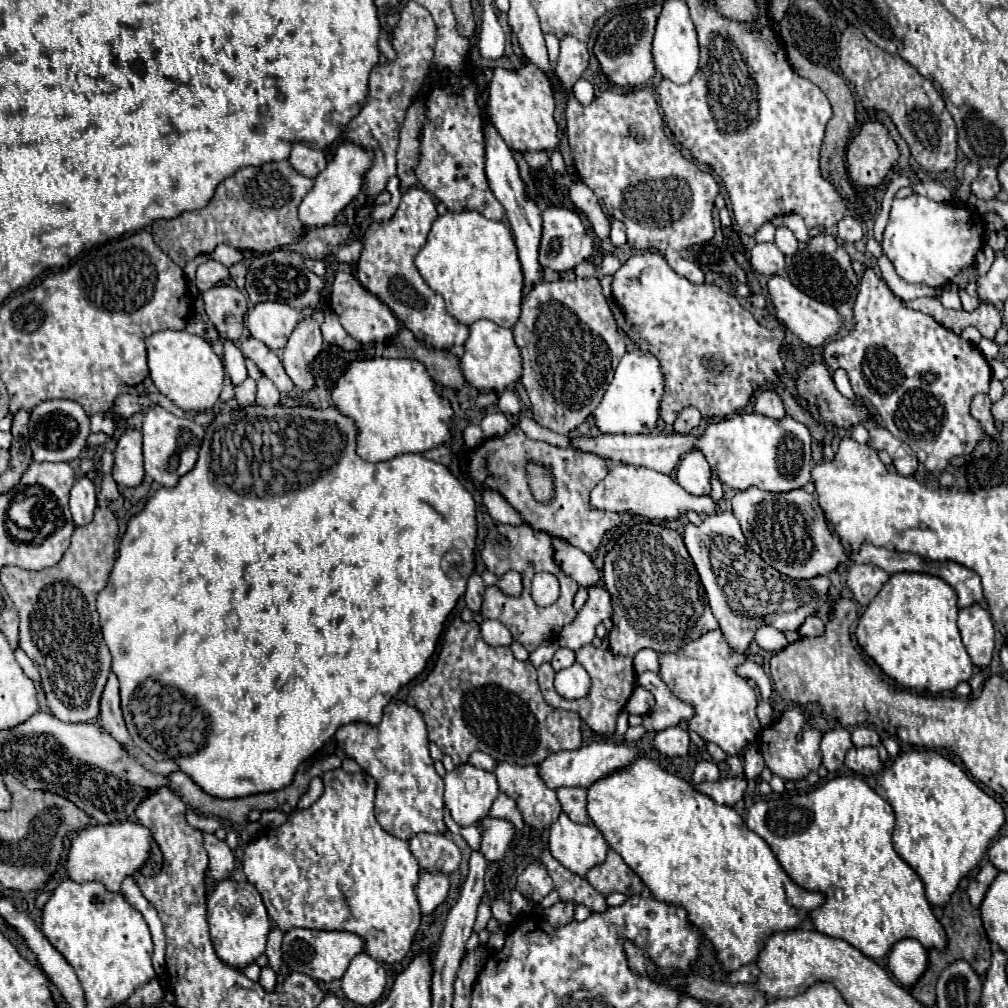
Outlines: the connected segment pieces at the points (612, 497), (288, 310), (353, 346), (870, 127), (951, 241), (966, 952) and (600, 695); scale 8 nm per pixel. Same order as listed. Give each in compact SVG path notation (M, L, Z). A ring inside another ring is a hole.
M613 464L609 468L609 474L591 490L589 504L595 510L635 512L651 522L671 522L681 518L681 514L685 514L687 510L695 510L697 514L713 514L717 508L711 496L691 496L683 492L683 488L669 474L631 464ZM679 494L683 494L683 500L677 500Z
M263 302L249 310L247 328L251 336L267 344L267 348L279 350L287 344L287 338L303 318L309 318L321 310L321 304L295 310L283 302Z
M331 308L325 310L325 320L321 324L321 334L323 334L323 342L327 346L337 346L345 352L356 351L362 348L362 344L351 337L349 332L345 332L345 328L341 326L339 318L335 316L335 312L331 312Z
M869 119L847 146L847 172L857 186L877 188L899 158L899 148L883 122Z
M913 194L901 200L895 198L887 228L883 232L883 252L893 262L895 272L909 284L923 282L935 288L945 286L959 274L959 270L963 270L965 266L971 266L975 262L975 254L981 248L981 244L983 244L983 222L973 210L957 208L947 202L935 202L921 194Z
M957 890L949 904L943 908L943 916L941 916L941 924L943 928L947 930L947 936L949 936L949 946L947 950L929 950L929 964L927 964L927 970L925 974L919 978L919 982L911 988L911 994L925 1006L935 1006L935 984L937 984L937 978L939 974L953 962L957 960L965 960L971 964L971 968L979 974L979 976L985 976L985 972L989 970L991 966L991 942L985 934L985 928L981 924L981 914L977 908L971 906L969 898L967 898L967 892L965 890Z
M587 644L583 648L577 650L577 662L587 668L591 680L593 680L593 686L591 686L591 692L589 696L577 700L565 700L561 698L554 688L555 673L552 673L552 667L550 663L543 663L537 668L537 674L539 674L539 686L541 686L541 692L543 692L543 698L545 702L551 706L551 708L559 708L559 710L573 710L581 716L581 720L593 728L595 732L599 734L613 734L615 732L615 722L617 722L617 714L619 710L625 706L625 702L629 700L633 688L635 688L635 670L633 670L633 660L631 658L625 658L625 656L613 656L607 648L595 648L593 644Z

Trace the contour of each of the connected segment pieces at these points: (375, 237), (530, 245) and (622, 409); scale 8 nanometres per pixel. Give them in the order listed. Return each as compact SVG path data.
M411 188L409 192L405 192L391 220L373 220L367 226L363 236L363 252L357 262L357 280L383 304L387 304L391 312L401 320L401 324L405 324L415 334L417 340L433 348L451 350L453 346L465 344L469 328L447 314L443 298L429 288L413 262L423 244L427 242L427 234L435 218L437 210L427 190Z
M485 120L483 134L485 134L485 152L487 152L485 174L487 174L487 180L489 180L489 186L491 186L493 194L495 194L495 198L501 202L501 206L507 212L507 220L511 224L515 244L517 244L517 250L519 250L519 260L521 260L523 274L525 274L525 292L529 292L531 286L541 276L541 266L539 266L539 260L537 260L539 242L541 242L541 210L535 204L535 200L525 194L525 184L523 184L521 176L519 176L517 162L515 162L511 150L507 148L505 140L501 138L501 134L493 128L493 124L489 120Z
M645 350L627 352L611 380L601 404L593 412L595 426L601 434L649 434L657 428L659 402L665 390L665 376L661 372L659 360Z

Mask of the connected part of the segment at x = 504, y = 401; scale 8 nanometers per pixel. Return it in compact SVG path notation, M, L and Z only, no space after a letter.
M505 390L501 396L499 396L499 410L507 416L517 416L519 414L519 398L513 390Z

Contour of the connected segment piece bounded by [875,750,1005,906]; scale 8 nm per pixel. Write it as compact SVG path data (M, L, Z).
M913 750L902 753L891 766L887 766L877 778L875 792L887 800L897 816L897 828L893 832L893 846L897 854L921 876L925 884L925 894L931 906L943 906L947 898L957 890L959 880L967 876L987 852L991 840L999 834L1005 824L1005 812L1001 804L985 794L961 766L953 764L935 750Z

